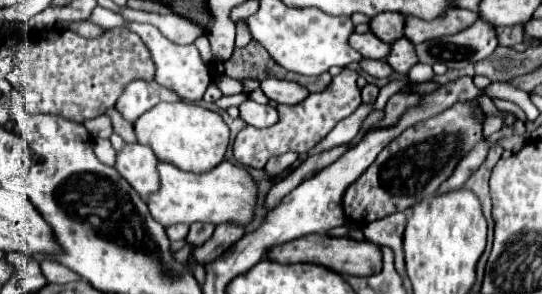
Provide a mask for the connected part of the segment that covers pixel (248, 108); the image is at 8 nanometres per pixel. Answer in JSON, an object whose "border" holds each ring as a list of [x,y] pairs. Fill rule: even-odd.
{"border":[[[247,99],[241,107],[241,119],[247,123],[247,125],[253,125],[253,127],[271,127],[279,121],[279,113],[275,107],[271,105],[259,105],[251,99]]]}

